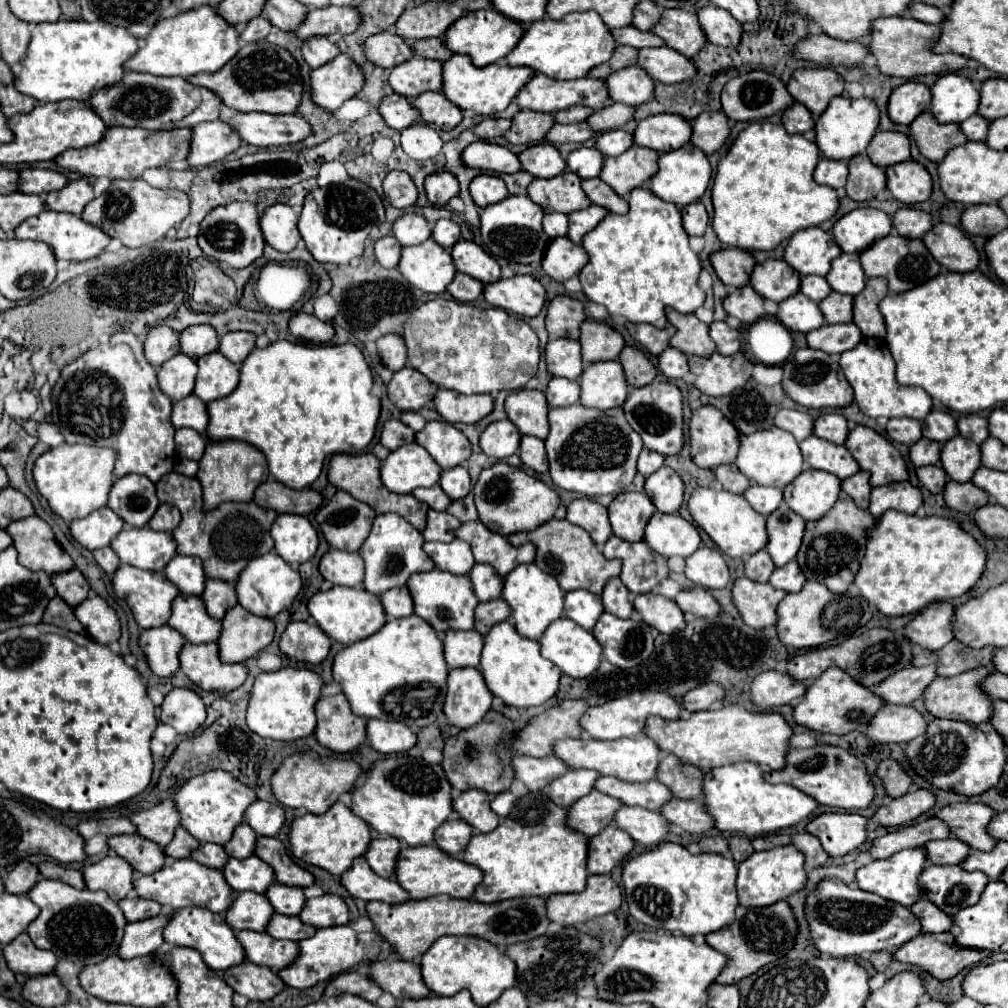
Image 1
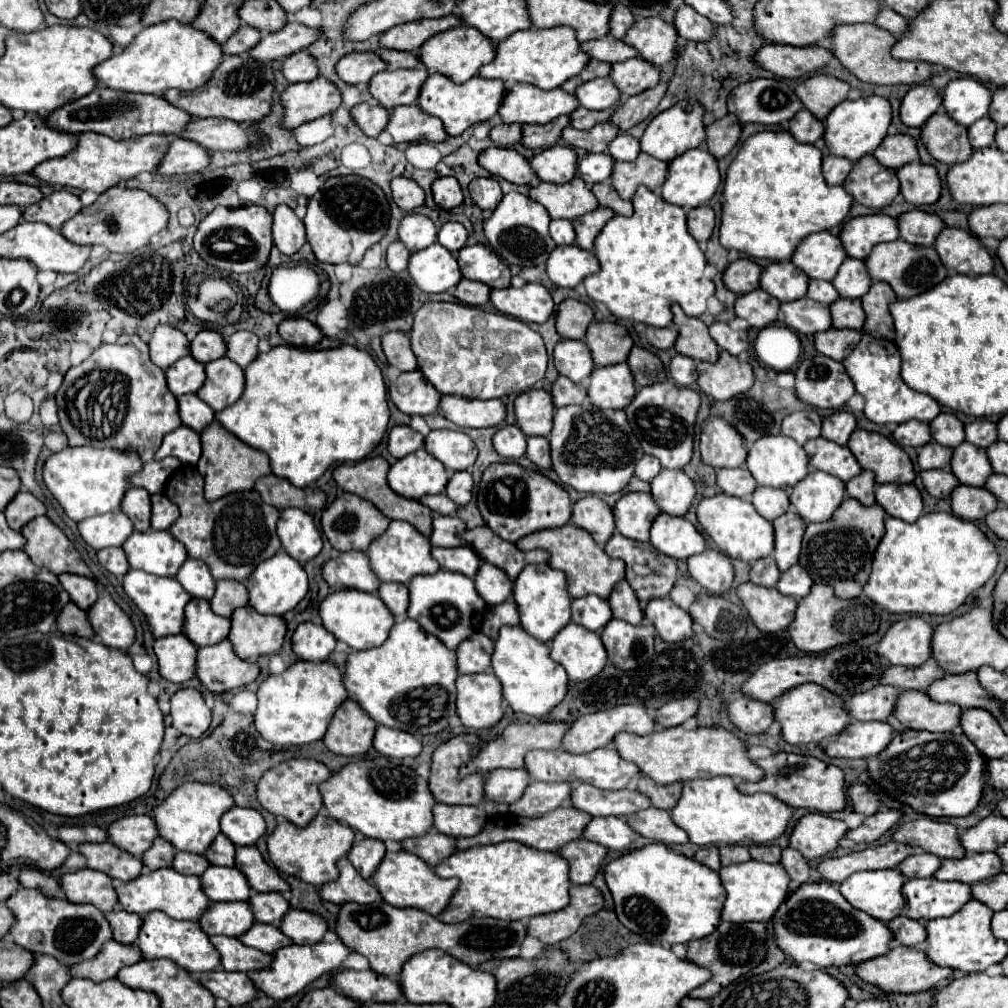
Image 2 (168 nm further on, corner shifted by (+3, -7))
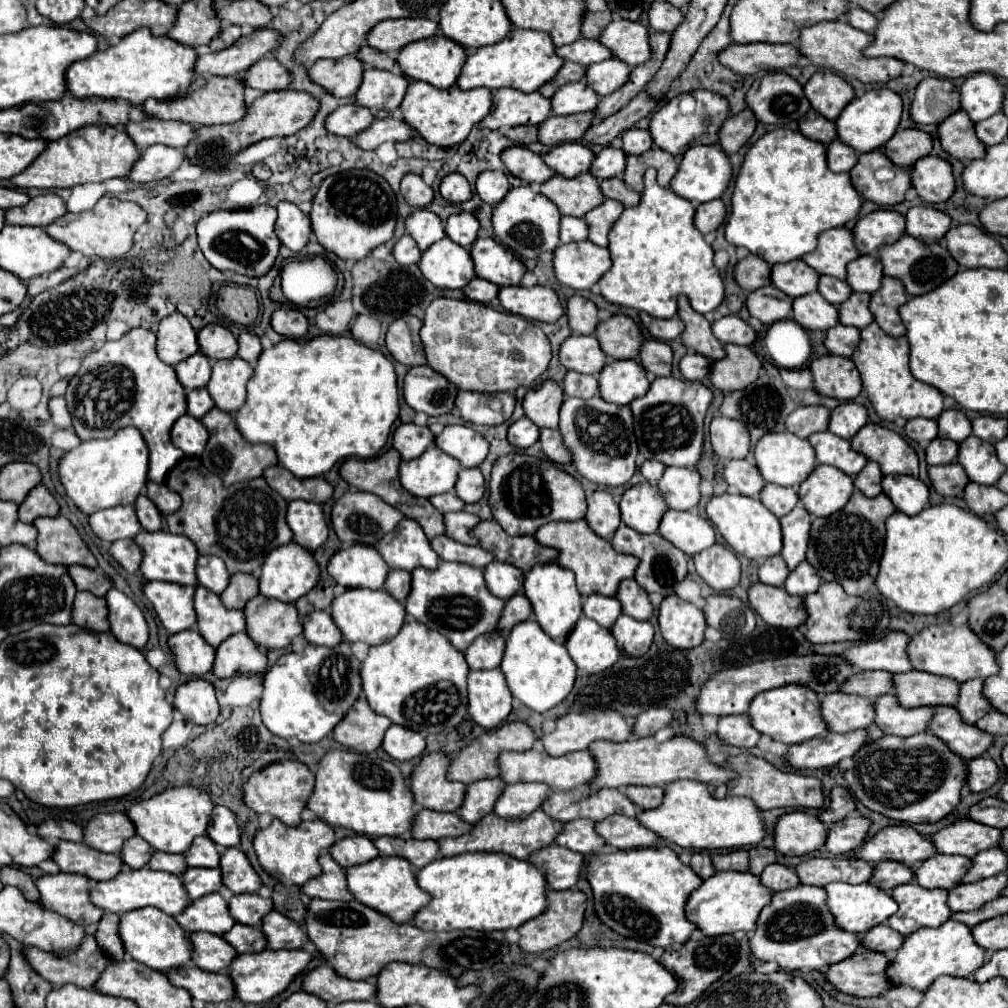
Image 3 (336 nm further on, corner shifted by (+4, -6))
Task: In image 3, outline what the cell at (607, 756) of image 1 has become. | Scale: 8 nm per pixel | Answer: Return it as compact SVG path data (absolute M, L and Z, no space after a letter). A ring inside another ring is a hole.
M530 748L526 752L502 752L498 758L500 778L504 782L544 782L552 790L574 790L578 786L588 784L596 774L596 762L592 762L592 754L584 752L570 752L564 756L548 756L542 748Z

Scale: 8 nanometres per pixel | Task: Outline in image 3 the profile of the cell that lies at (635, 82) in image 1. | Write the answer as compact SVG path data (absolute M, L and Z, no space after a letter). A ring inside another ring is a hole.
M572 82L568 86L560 86L556 94L550 98L554 116L568 116L578 112L588 112L598 106L598 96L592 94L590 86L584 82Z

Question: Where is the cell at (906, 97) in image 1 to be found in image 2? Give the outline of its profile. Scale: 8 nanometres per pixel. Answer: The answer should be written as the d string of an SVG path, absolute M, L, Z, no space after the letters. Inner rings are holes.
M917 85L901 101L899 117L907 127L921 127L941 107L941 93L929 85Z

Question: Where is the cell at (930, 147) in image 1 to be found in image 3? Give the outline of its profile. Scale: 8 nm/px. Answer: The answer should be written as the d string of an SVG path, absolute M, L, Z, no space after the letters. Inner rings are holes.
M964 110L948 116L938 126L938 138L942 148L958 160L978 160L986 156L986 146L976 136L974 122Z

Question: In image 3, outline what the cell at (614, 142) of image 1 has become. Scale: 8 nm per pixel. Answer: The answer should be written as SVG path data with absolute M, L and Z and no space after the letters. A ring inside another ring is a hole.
M630 128L622 136L622 148L626 154L644 154L654 146L650 130L640 130L640 128Z

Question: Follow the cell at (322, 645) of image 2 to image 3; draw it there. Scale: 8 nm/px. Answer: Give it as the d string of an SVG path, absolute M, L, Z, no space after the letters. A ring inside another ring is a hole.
M314 610L304 620L304 638L318 646L336 646L342 642L342 632L334 624L330 612Z

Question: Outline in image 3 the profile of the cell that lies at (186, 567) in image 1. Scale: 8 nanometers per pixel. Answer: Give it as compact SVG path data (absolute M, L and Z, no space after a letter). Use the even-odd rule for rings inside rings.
M200 556L196 562L196 574L198 584L208 586L208 590L220 594L230 584L230 572L226 570L226 564L218 556Z

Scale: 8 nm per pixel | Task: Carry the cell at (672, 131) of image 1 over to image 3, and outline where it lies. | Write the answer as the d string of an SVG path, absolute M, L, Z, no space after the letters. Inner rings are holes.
M694 90L694 92L684 94L684 112L682 112L680 98L682 96L674 96L658 112L654 112L652 122L650 122L650 132L654 136L654 144L674 156L682 156L682 152L686 152L688 148L692 148L696 144L716 144L718 132L720 132L724 120L730 116L728 100L718 92Z

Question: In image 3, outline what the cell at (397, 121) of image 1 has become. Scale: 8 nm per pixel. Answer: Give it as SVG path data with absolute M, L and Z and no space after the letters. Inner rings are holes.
M346 104L336 108L332 114L328 114L328 118L324 120L324 126L328 132L336 136L352 138L352 134L358 134L360 130L368 128L372 122L374 122L374 116L372 112L364 110L364 106Z

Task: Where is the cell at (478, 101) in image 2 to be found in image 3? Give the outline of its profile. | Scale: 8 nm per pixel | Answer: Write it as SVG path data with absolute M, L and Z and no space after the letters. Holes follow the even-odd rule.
M410 82L404 100L400 104L400 114L402 120L428 144L454 146L466 140L472 126L478 124L480 118L484 118L484 114L488 114L490 106L492 106L492 92L484 88L472 88L462 92L456 86L438 90L426 82Z

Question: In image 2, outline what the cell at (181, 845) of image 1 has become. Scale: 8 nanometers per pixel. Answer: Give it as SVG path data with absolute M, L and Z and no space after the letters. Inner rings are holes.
M159 837L153 841L153 847L143 855L143 865L149 867L149 869L161 869L161 867L171 867L173 863L173 855L175 855L175 847Z

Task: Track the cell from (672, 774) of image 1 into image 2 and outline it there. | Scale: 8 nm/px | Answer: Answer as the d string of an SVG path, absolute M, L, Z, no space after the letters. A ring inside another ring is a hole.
M639 777L639 785L637 789L647 795L653 803L653 807L659 807L659 809L667 809L671 811L677 801L681 799L681 789L683 789L683 783L671 783L671 785L661 785L661 783L655 783L651 777Z

